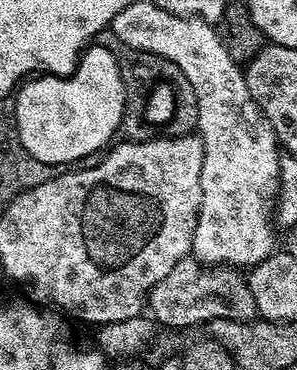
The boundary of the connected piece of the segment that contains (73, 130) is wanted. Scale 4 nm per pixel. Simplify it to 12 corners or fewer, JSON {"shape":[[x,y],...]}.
{"shape":[[105,51],[27,87],[31,159],[71,165],[111,142],[121,83]]}

